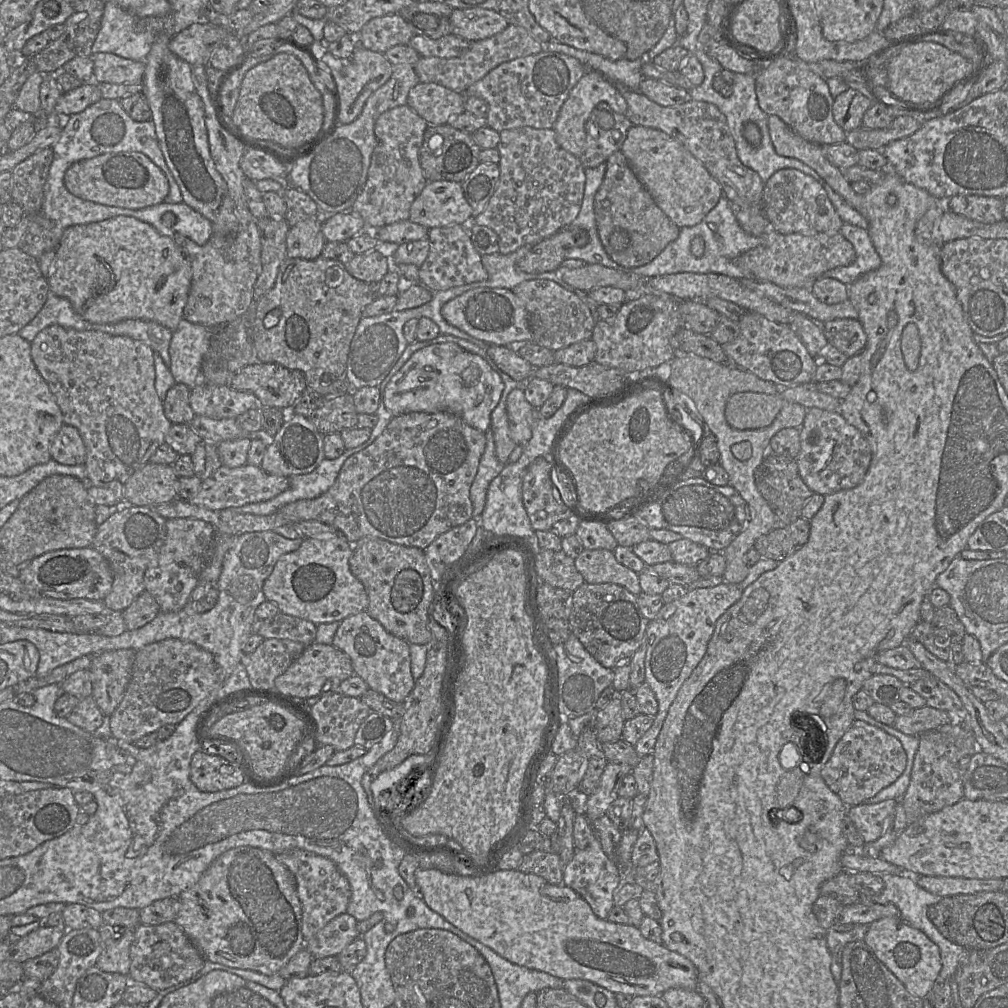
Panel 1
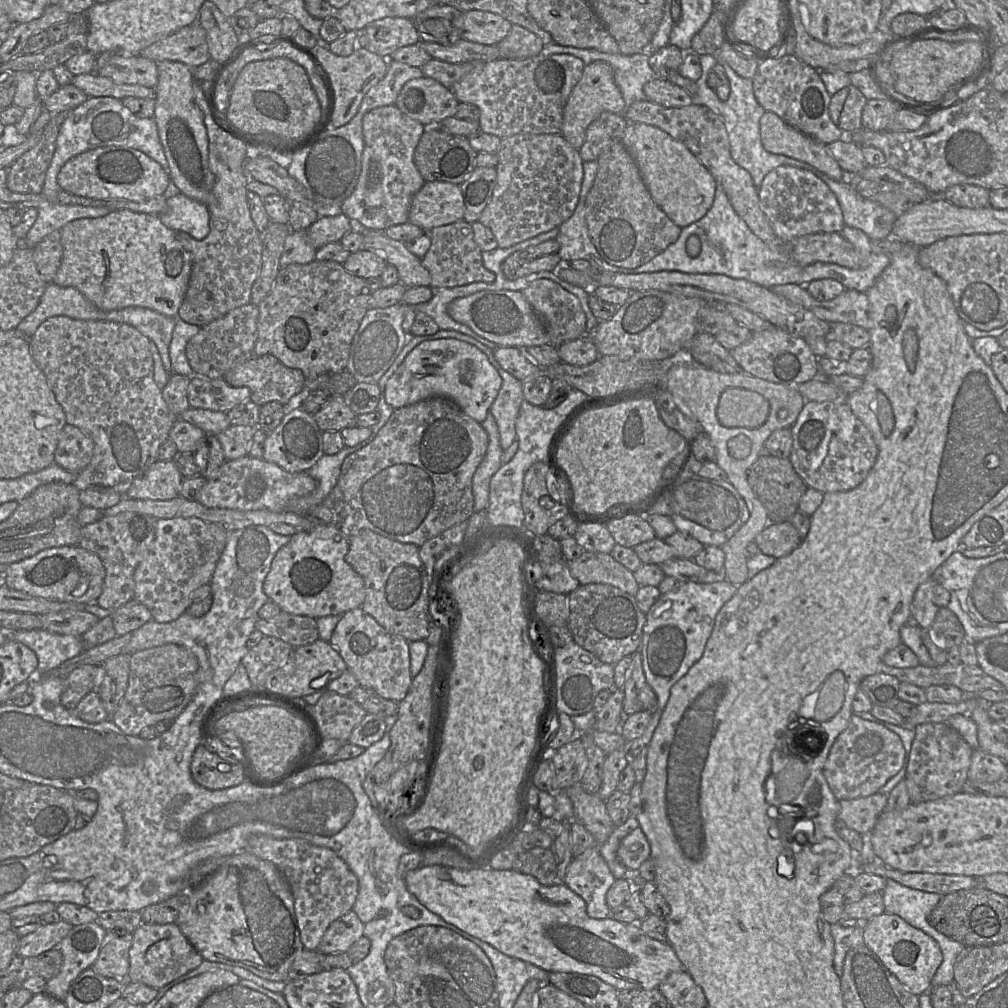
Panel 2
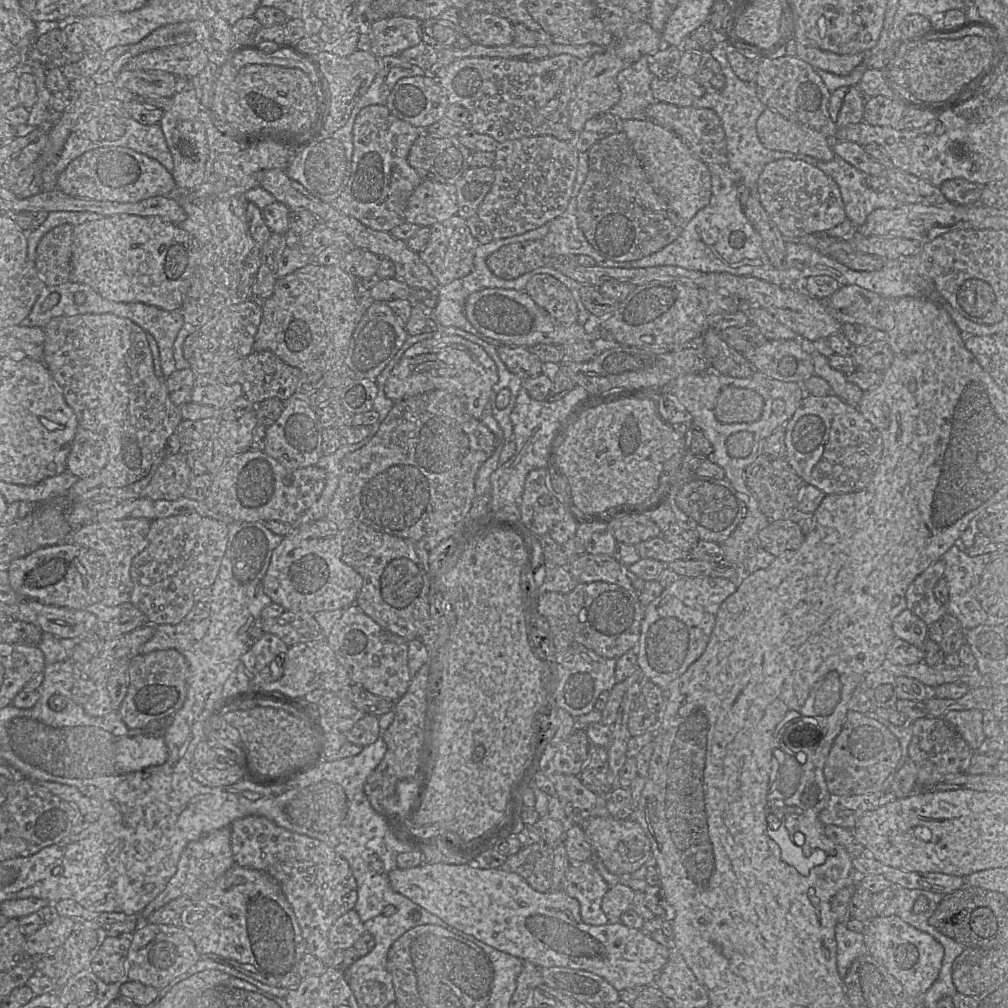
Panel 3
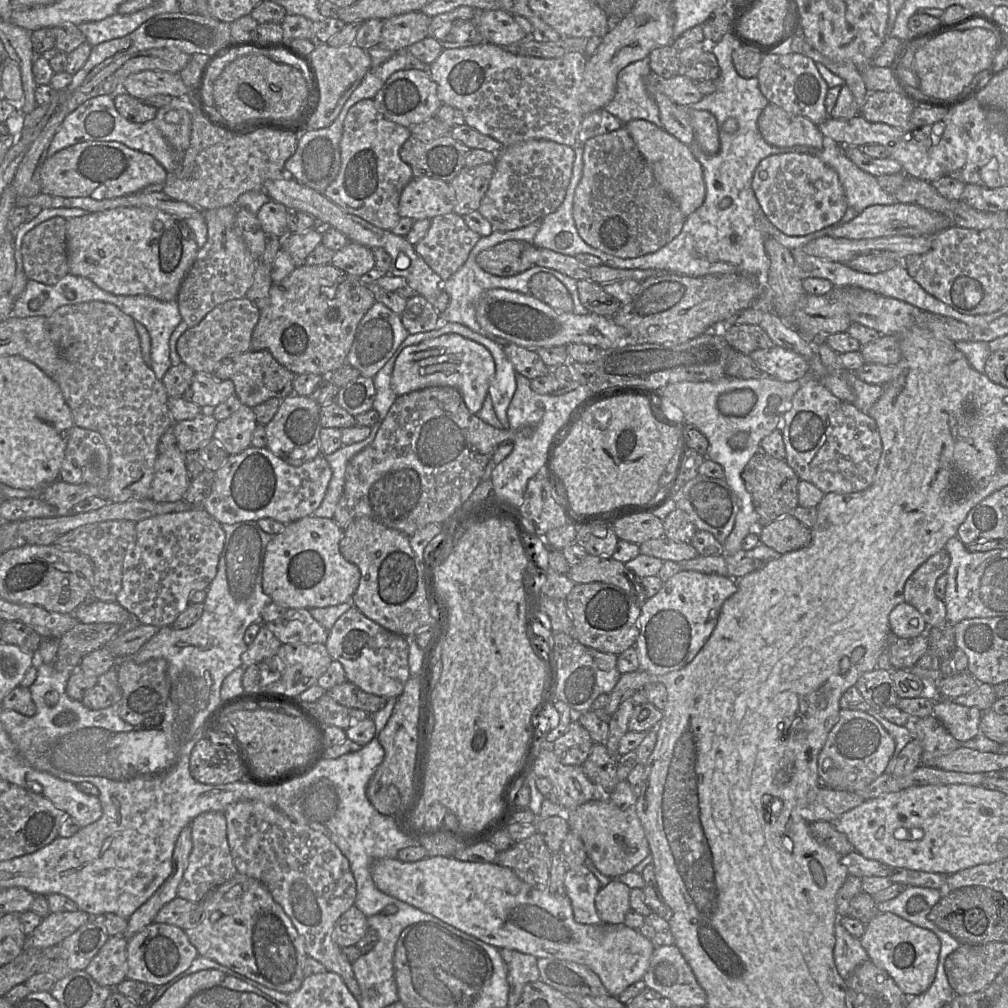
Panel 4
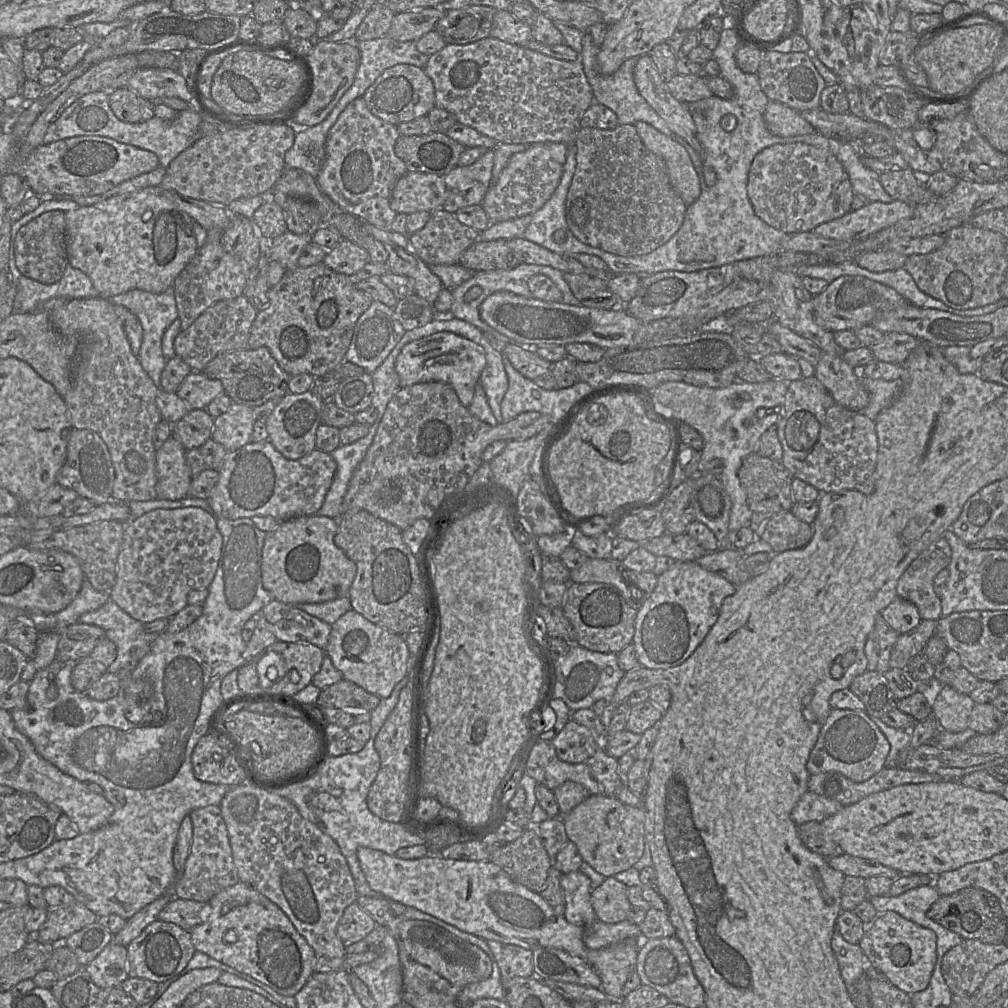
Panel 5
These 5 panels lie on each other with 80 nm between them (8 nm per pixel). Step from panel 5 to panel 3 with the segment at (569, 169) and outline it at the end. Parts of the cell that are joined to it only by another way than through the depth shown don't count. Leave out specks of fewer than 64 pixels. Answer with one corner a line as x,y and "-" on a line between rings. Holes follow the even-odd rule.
579,153
578,166
572,195
566,211
549,222
549,231
543,238
559,257
577,257
580,255
591,257
597,266
608,267
604,259
591,246
584,236
577,219
577,195
587,177
588,154

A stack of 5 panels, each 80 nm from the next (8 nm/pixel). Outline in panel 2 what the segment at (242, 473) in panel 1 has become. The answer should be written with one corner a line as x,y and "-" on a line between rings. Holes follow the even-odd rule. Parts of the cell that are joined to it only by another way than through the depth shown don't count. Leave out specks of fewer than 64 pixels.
246,455
235,460
226,460
219,470
207,479
197,502
207,508
289,512
287,507
293,499
311,494
316,487
316,480
307,471
289,473
263,458

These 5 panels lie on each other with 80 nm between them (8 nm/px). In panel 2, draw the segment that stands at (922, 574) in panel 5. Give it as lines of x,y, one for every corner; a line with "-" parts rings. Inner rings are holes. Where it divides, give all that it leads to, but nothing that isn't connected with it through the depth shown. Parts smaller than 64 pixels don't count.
931,577
920,584
915,591
910,611
911,622
921,628
930,628
939,607
934,602
934,587
937,583
937,578

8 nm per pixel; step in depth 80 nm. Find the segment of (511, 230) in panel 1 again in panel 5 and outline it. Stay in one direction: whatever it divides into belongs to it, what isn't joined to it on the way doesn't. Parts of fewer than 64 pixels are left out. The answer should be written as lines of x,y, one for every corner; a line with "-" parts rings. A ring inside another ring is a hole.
535,143
525,151
514,154
482,201
490,224
532,215
540,210
560,184
567,152
568,145
563,143

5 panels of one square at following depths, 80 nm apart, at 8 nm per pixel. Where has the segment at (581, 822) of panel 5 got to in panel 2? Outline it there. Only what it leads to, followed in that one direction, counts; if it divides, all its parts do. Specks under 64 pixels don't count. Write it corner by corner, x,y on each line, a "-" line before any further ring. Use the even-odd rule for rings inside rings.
640,827
621,840
617,857
629,870
637,870
644,862
651,860
650,843

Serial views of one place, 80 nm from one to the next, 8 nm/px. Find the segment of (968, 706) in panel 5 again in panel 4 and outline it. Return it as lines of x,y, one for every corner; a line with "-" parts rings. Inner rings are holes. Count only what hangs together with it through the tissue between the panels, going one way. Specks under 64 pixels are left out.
940,698
935,701
932,714
956,740
963,743
980,734
982,712
976,707
967,707
951,699

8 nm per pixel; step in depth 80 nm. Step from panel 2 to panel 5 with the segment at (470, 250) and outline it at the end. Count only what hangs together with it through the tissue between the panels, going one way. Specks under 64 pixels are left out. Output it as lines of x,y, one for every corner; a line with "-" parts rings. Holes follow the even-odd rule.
445,210
431,213
423,228
411,235
407,235
412,251
427,265
459,264
465,250
479,240
480,232
468,227
455,217
455,214

